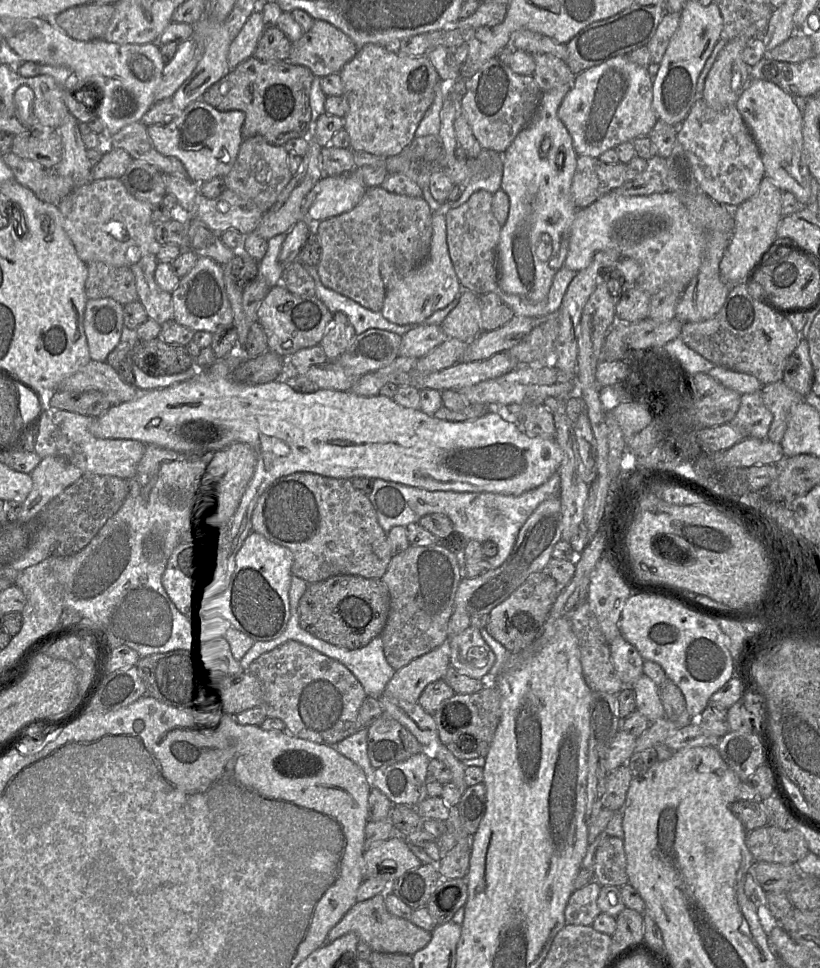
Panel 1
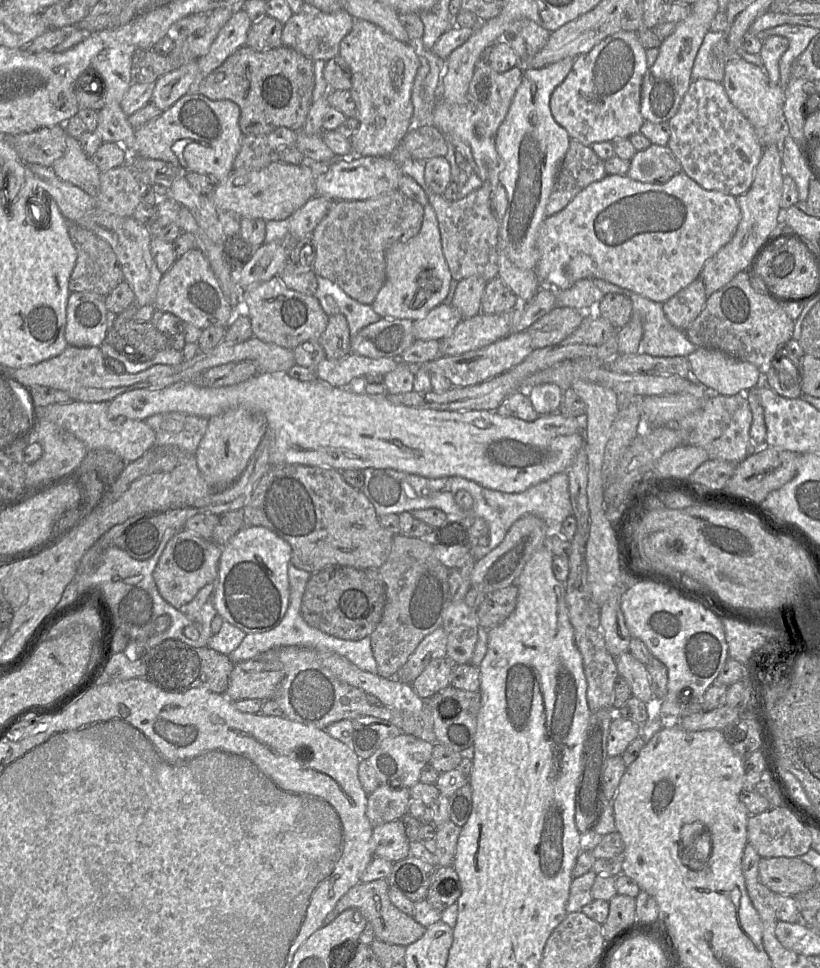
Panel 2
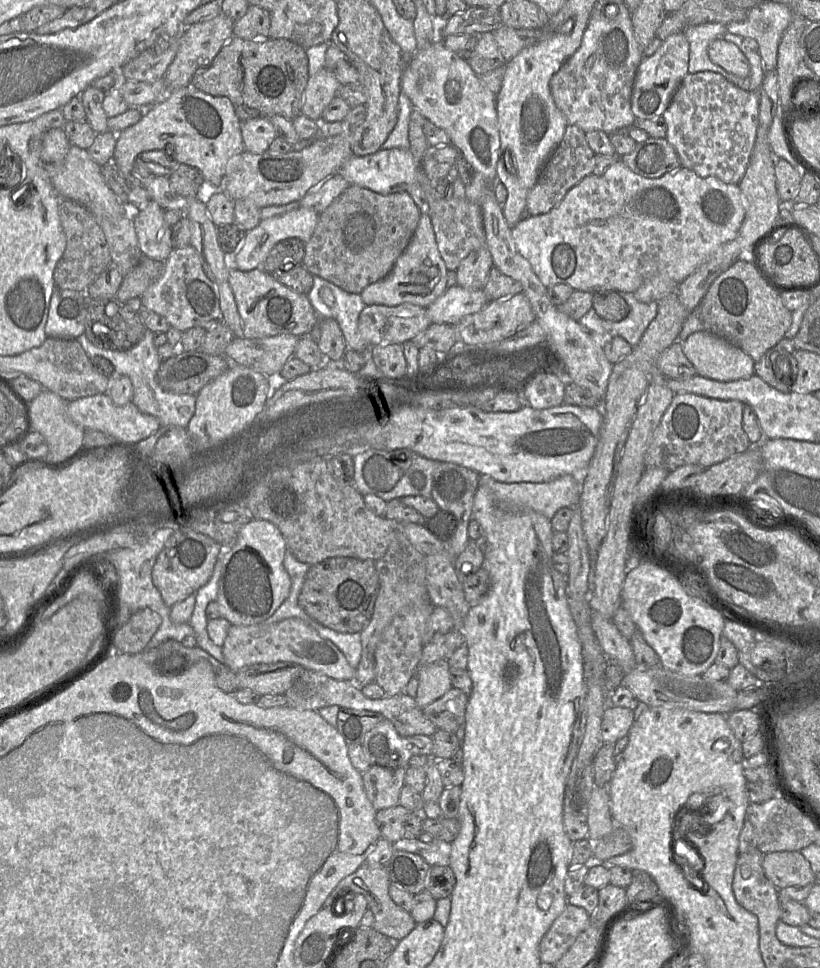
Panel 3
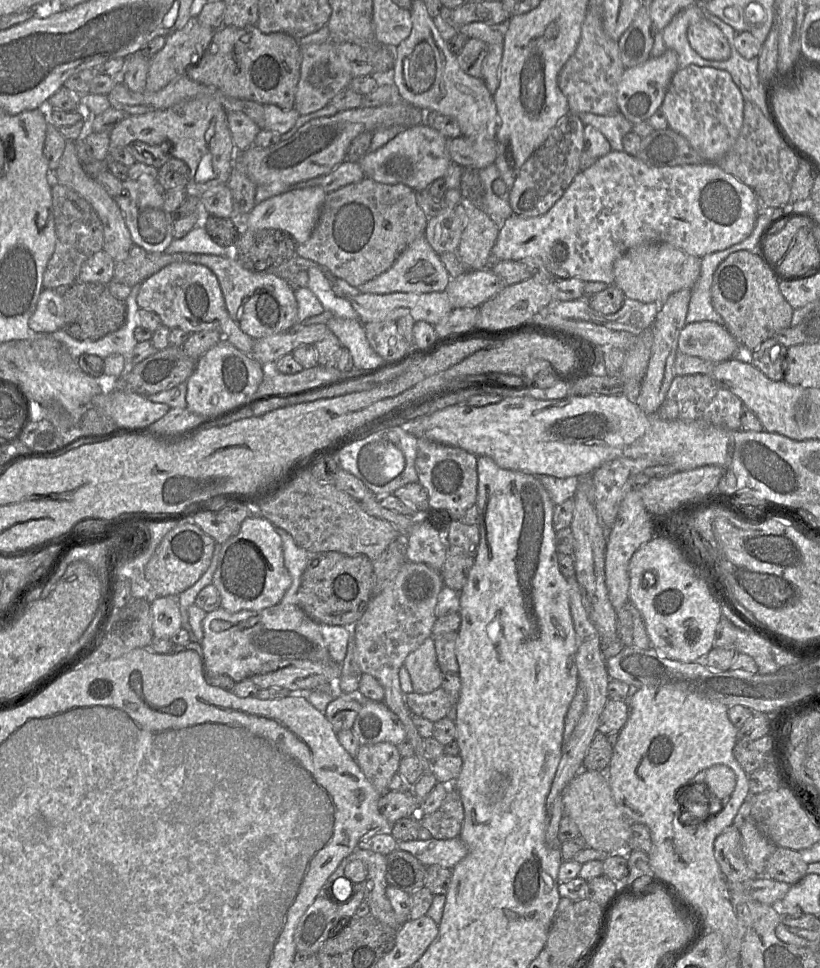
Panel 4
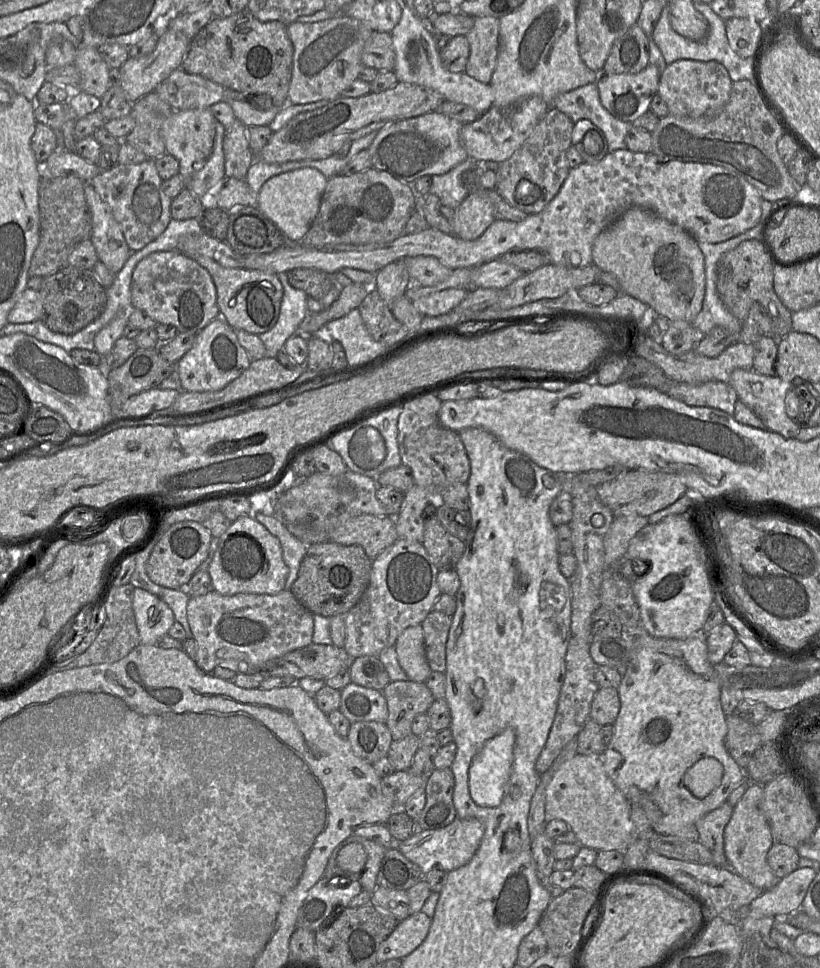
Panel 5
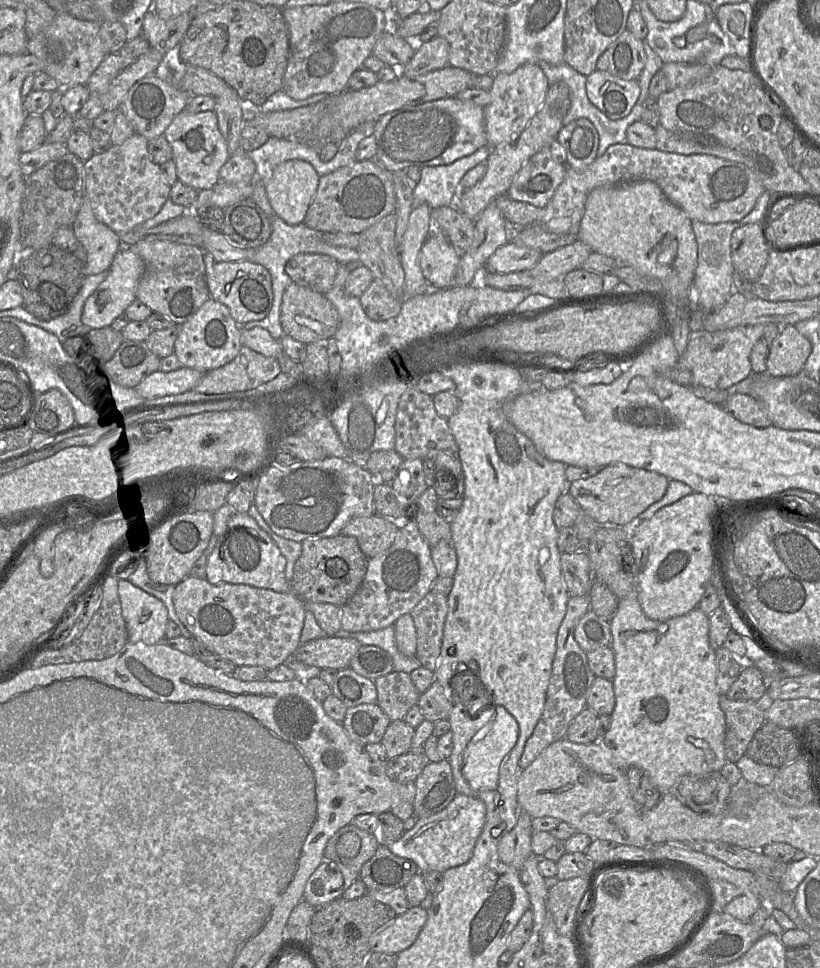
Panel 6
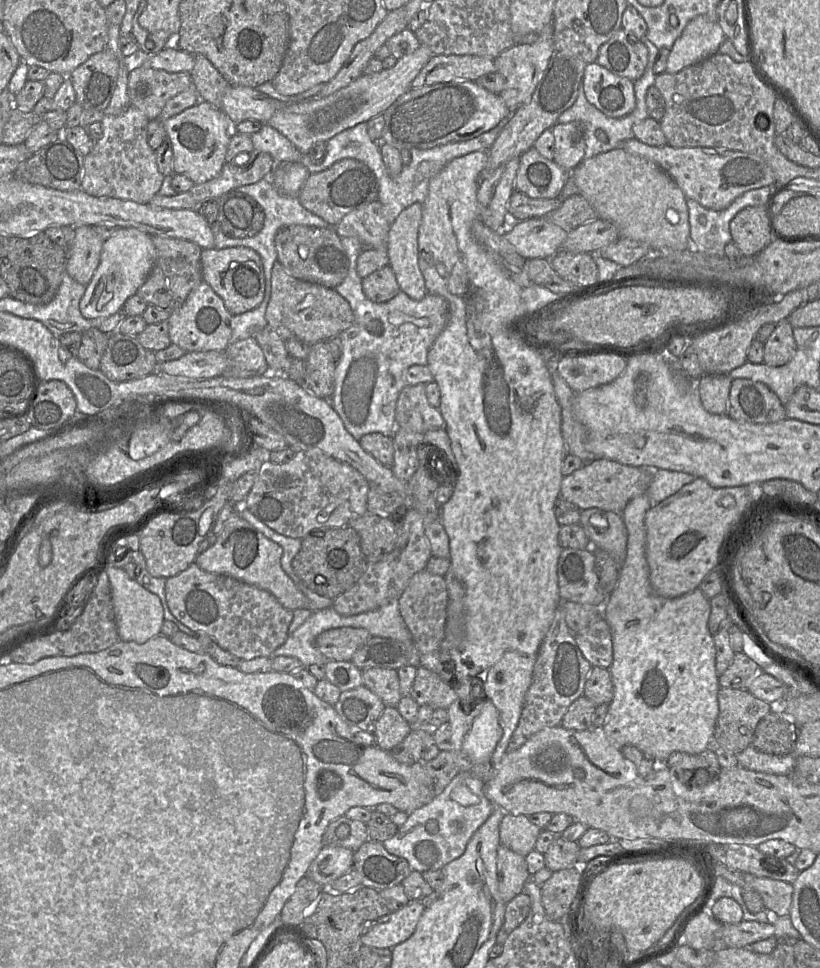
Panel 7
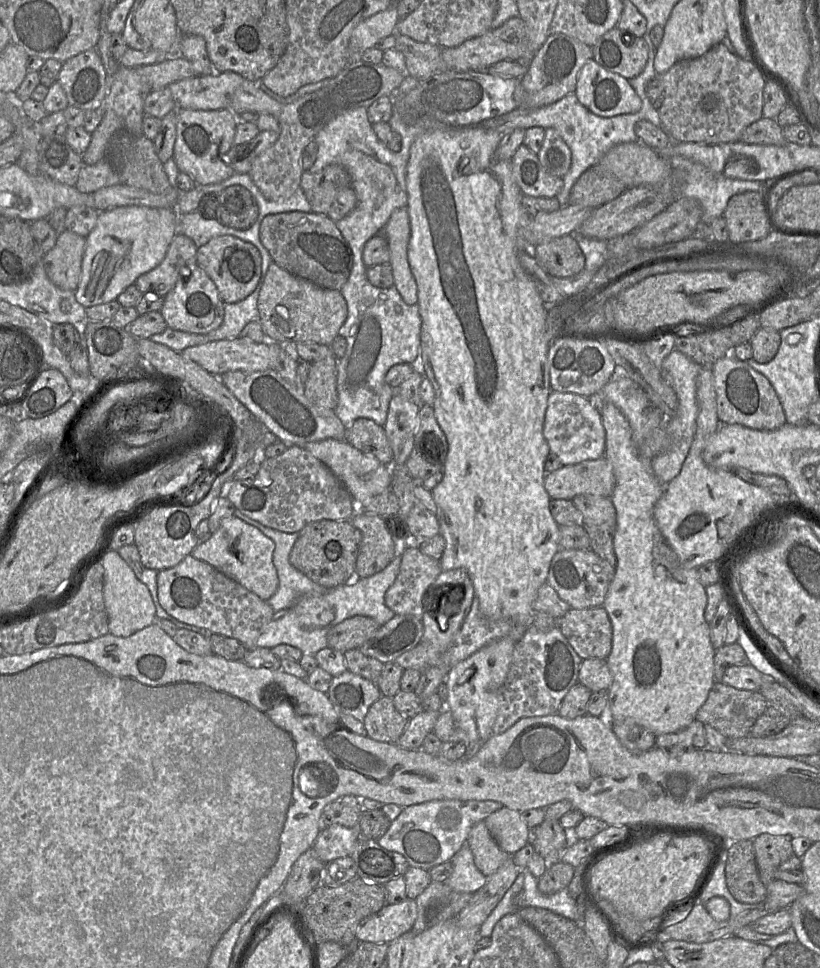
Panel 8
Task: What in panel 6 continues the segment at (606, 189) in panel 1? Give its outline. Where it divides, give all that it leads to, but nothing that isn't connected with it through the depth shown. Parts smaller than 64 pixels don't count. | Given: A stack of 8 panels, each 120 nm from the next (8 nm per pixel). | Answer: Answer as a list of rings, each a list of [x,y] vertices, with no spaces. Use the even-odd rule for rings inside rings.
[[[546,144],[532,155],[514,176],[507,197],[511,200],[522,201],[537,207],[545,208],[563,182],[567,173],[567,165],[558,163],[552,157],[550,144]]]

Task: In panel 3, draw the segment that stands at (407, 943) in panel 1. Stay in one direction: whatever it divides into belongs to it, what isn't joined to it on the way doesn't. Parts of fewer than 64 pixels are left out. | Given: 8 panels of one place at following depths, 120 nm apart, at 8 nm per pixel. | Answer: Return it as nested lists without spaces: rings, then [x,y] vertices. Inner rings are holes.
[[[366,862],[363,863],[355,872],[343,878],[332,893],[328,896],[323,906],[332,907],[335,900],[345,893],[362,894],[367,900],[367,907],[374,916],[373,928],[378,932],[396,941],[406,937],[416,926],[416,922],[409,912],[396,905],[389,895],[390,880],[386,867],[373,867]]]

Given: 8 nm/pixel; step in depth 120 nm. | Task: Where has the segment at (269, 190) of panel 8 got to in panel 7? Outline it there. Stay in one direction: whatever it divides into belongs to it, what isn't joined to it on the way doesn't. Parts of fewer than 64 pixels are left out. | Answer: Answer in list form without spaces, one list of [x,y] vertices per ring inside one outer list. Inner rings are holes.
[[[421,44],[412,54],[398,59],[390,69],[377,73],[363,73],[346,87],[324,97],[315,97],[302,102],[286,103],[283,110],[277,111],[268,124],[280,131],[302,154],[319,142],[327,142],[338,133],[359,123],[368,122],[385,112],[399,96],[410,89],[410,84],[421,69],[432,58],[431,49]]]

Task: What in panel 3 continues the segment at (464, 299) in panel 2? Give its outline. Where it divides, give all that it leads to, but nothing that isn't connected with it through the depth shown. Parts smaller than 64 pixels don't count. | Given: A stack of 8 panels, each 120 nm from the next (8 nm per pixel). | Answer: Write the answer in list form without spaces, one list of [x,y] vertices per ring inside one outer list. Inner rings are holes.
[[[487,246],[472,251],[459,264],[457,270],[457,284],[469,290],[483,289],[493,261]]]

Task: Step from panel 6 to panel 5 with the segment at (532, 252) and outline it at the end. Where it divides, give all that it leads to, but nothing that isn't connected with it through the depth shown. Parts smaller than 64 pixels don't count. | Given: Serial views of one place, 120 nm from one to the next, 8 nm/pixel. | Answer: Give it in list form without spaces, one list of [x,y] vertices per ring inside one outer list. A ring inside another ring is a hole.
[[[500,258],[484,263],[472,270],[471,287],[502,290],[522,276],[523,273]]]

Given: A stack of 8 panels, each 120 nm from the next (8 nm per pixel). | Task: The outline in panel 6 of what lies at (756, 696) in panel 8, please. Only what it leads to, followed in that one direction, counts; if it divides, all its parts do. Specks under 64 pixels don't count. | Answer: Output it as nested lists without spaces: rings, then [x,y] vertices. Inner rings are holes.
[[[720,695],[720,707],[725,714],[725,754],[736,763],[745,753],[756,731],[765,722],[764,704],[739,701]]]

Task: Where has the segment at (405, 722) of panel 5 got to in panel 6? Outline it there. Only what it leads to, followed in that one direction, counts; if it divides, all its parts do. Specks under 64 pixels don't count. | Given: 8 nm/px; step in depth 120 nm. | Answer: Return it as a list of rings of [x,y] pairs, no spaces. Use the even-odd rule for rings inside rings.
[[[392,671],[374,680],[377,704],[390,721],[404,720],[408,711],[418,705],[420,693],[408,673]]]

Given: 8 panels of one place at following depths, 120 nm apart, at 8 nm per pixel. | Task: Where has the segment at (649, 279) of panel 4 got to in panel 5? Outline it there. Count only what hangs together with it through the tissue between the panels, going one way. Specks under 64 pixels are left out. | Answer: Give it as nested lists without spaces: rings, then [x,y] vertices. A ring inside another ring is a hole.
[[[627,209],[594,240],[593,262],[615,275],[622,292],[649,305],[657,315],[693,323],[705,295],[705,259],[697,240],[652,210]]]

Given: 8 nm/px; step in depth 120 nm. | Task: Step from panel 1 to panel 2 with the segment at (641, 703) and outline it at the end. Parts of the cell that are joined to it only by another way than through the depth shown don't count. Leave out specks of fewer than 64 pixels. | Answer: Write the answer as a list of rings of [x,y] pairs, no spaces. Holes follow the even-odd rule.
[[[630,652],[615,657],[615,662],[619,675],[630,685],[632,696],[649,703],[653,699],[653,693],[645,665]]]

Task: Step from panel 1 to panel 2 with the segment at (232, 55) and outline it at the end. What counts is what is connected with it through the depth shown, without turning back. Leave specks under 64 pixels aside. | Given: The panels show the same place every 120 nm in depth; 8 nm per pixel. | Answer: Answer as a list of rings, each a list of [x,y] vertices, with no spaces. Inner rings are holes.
[[[235,9],[231,18],[219,31],[208,53],[196,59],[203,76],[214,71],[237,49],[246,45],[247,33],[252,23],[244,10]]]

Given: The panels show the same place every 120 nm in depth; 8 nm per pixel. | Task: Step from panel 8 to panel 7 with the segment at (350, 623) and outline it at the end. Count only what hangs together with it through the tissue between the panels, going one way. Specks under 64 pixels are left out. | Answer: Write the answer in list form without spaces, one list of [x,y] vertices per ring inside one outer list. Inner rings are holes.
[[[342,627],[327,630],[315,639],[315,647],[333,661],[351,661],[353,655],[372,637],[364,628]]]

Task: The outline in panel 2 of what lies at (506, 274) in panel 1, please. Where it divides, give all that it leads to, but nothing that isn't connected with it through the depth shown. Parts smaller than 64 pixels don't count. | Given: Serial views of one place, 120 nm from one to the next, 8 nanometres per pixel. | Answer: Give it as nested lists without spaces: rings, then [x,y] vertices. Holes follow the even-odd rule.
[[[567,57],[542,68],[524,68],[522,82],[494,138],[503,162],[498,179],[507,193],[507,209],[500,220],[499,237],[509,260],[521,269],[534,270],[539,260],[539,230],[547,218],[546,206],[569,148],[571,138],[552,116],[550,97],[569,74],[573,62],[573,58]]]

